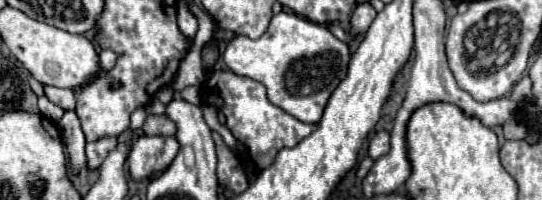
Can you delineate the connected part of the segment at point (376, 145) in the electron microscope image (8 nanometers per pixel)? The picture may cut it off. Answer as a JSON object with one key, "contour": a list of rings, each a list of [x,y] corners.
{"contour":[[[379,130],[379,132],[371,138],[371,142],[369,142],[369,156],[371,156],[373,160],[377,160],[379,156],[383,156],[383,154],[387,154],[387,152],[389,152],[389,132]]]}

